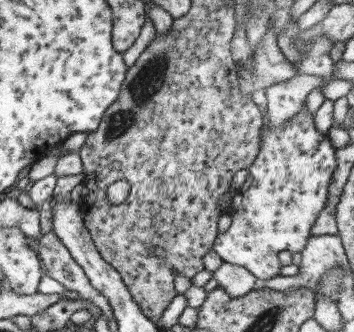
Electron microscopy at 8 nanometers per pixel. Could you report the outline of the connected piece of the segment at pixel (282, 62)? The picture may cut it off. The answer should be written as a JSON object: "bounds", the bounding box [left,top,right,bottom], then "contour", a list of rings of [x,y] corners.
{"bounds":[238,26,300,95],"contour":[[[271,26],[253,54],[253,70],[243,66],[238,68],[241,95],[252,95],[255,91],[265,90],[277,82],[285,82],[300,74],[297,66],[281,53]]]}

